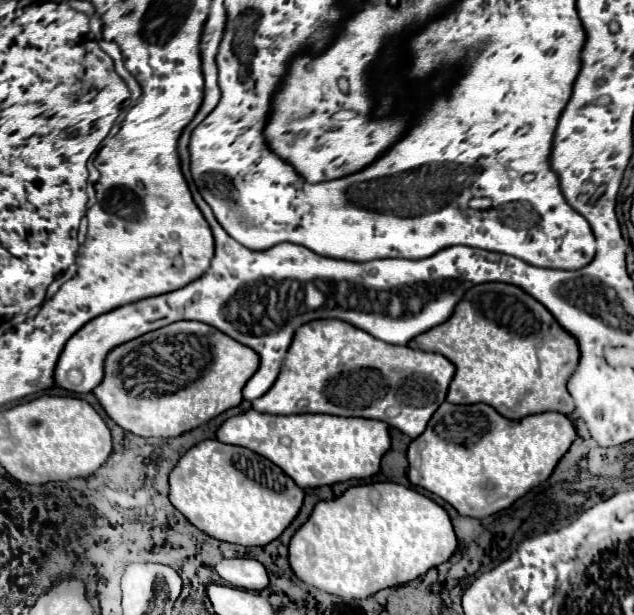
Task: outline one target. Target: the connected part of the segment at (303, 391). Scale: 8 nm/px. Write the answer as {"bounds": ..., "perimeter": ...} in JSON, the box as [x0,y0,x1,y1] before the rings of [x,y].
{"bounds":[253,320,455,438],"perimeter":[[[313,320],[295,332],[275,384],[261,398],[253,400],[253,408],[265,414],[333,414],[375,418],[401,430],[409,438],[417,438],[423,434],[433,412],[445,400],[453,374],[455,366],[441,354],[381,342],[341,320]]]}

